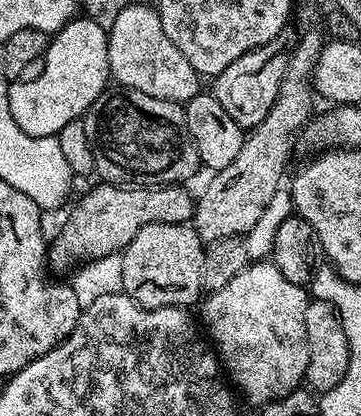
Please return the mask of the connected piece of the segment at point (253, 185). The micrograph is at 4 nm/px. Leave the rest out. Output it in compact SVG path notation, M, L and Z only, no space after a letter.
M307 28L303 33L301 31L298 33L295 47L291 49L287 58L287 69L285 70L285 78L281 82L281 90L277 94L269 114L265 114L263 121L246 133L241 154L237 154L237 158L233 158L233 162L229 162L229 166L214 173L210 177L212 180L204 186L203 193L198 193L193 226L205 242L230 236L242 237L249 230L253 230L255 223L261 219L265 206L269 206L273 194L280 191L282 184L279 183L283 180L283 171L287 168L287 162L291 158L291 147L295 144L295 132L302 133L313 116L313 111L311 112L313 73L324 43L325 36L322 36L315 28Z

